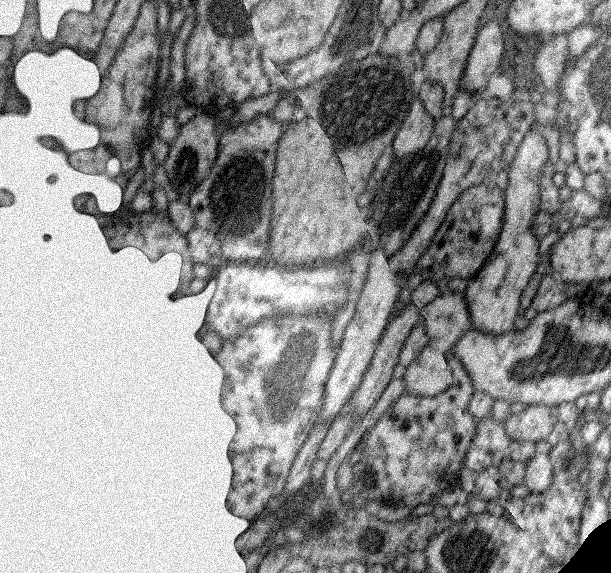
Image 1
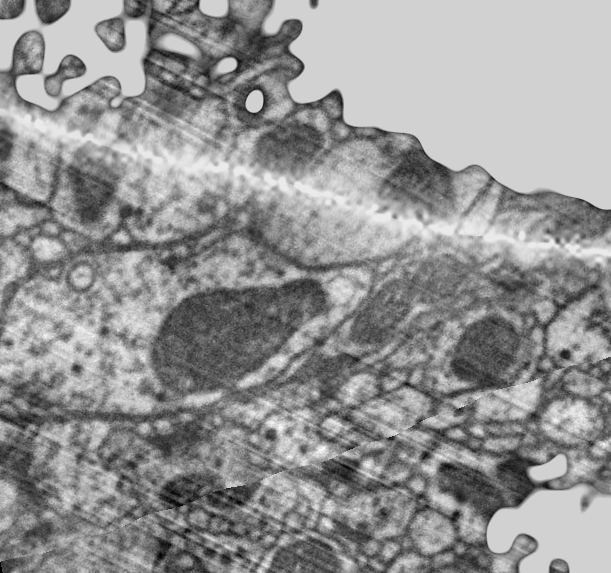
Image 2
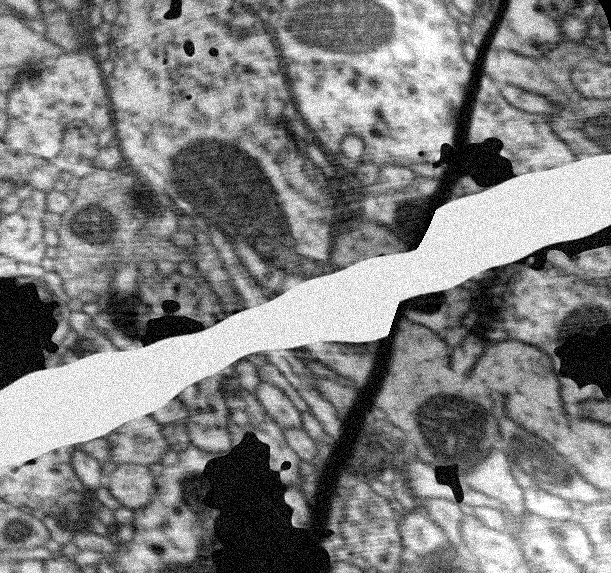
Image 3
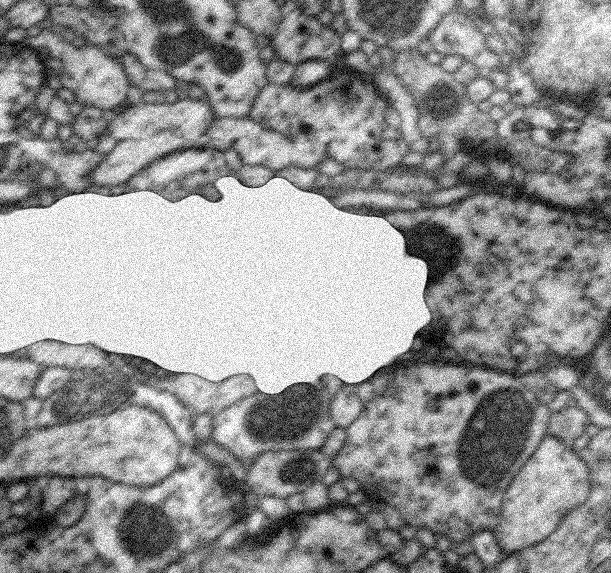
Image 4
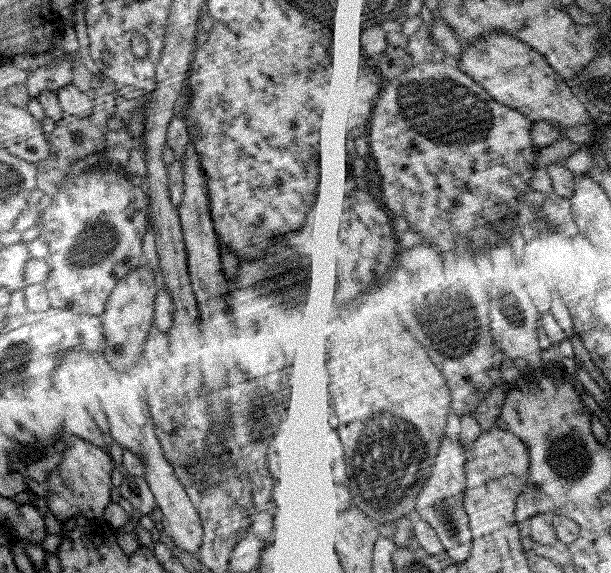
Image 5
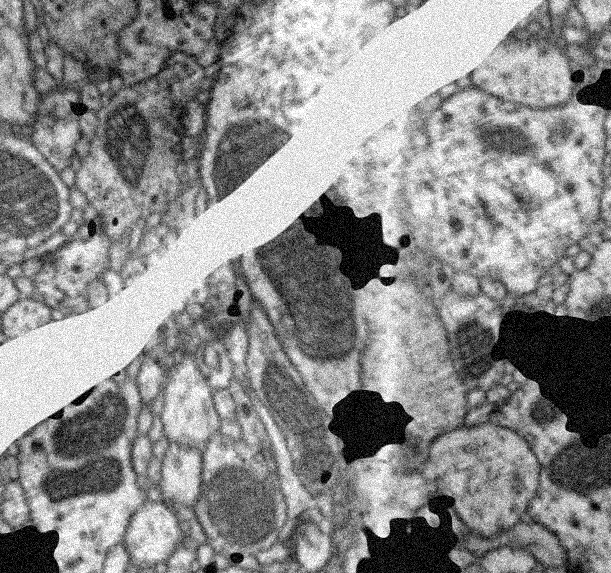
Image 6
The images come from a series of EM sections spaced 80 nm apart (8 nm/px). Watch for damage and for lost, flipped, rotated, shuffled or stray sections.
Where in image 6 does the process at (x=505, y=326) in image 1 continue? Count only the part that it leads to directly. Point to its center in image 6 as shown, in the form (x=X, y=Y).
(x=181, y=480)

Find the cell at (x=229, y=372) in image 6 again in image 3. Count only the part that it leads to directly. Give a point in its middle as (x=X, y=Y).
(x=282, y=409)

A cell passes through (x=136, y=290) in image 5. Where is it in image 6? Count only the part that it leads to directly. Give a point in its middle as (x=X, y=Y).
(x=189, y=415)

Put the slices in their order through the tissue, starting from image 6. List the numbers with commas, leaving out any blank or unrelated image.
6, 2, 3, 4, 1, 5

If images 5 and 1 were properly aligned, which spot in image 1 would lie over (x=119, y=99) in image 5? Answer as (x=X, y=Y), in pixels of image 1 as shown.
(x=318, y=548)

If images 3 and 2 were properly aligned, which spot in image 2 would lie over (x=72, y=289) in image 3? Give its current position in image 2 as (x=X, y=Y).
(x=296, y=529)

